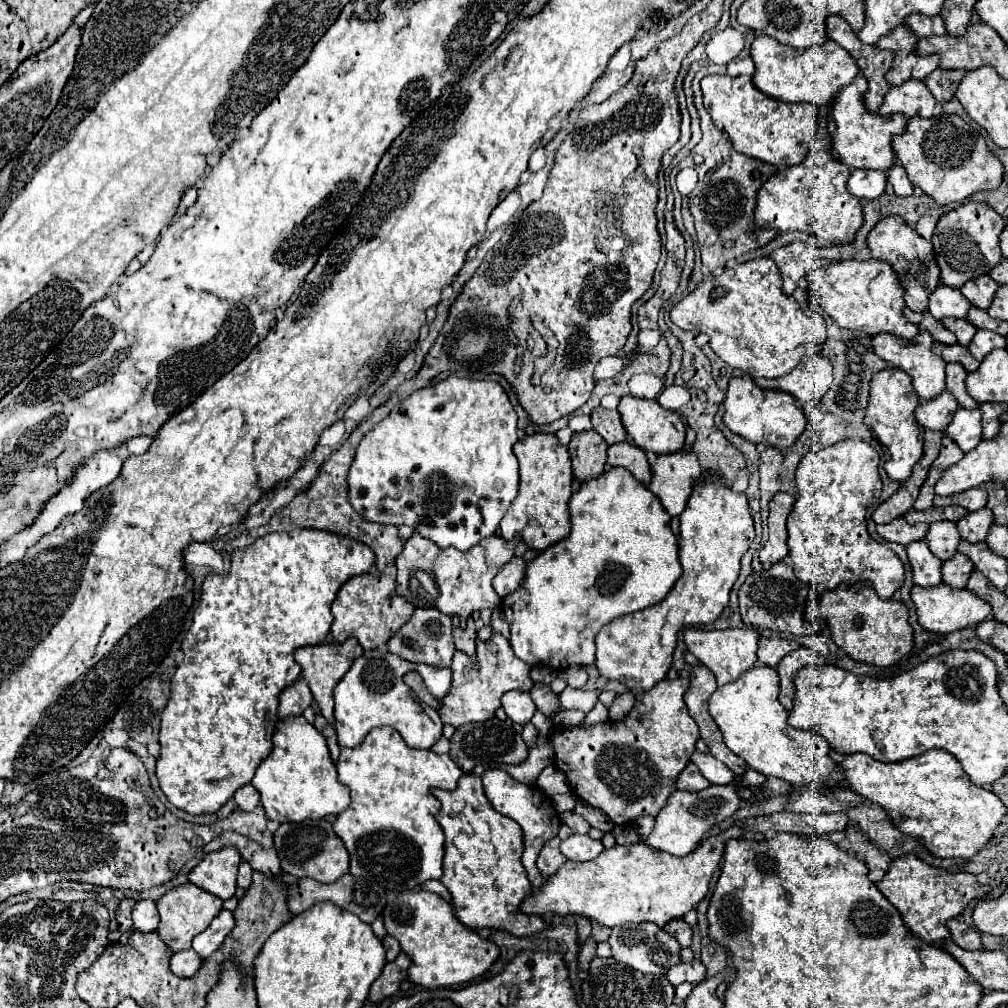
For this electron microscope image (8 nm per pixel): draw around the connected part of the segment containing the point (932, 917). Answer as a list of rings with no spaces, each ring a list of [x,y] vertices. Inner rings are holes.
[[[915,855],[897,857],[885,877],[877,883],[877,889],[897,907],[901,913],[901,919],[913,931],[913,935],[919,935],[921,941],[939,941],[949,937],[949,929],[945,923],[957,915],[963,913],[967,903],[975,897],[981,897],[987,893],[983,885],[979,885],[975,875],[969,873],[947,873],[943,869],[935,869]]]

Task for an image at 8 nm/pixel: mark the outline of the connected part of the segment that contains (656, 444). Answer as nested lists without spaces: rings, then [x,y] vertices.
[[[627,395],[619,401],[617,411],[621,415],[621,421],[623,421],[627,435],[643,451],[651,451],[651,453],[657,453],[657,455],[669,455],[669,453],[683,449],[683,445],[685,445],[685,423],[683,423],[679,413],[663,409],[657,401],[637,399],[637,397],[631,397],[631,395]]]

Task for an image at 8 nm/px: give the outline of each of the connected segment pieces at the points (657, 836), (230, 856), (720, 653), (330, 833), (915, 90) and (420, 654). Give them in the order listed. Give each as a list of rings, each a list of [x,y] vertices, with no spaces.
[[[711,785],[709,789],[699,791],[699,793],[673,791],[673,795],[669,795],[665,807],[657,813],[655,827],[653,827],[651,835],[645,839],[645,843],[653,851],[669,853],[675,857],[685,857],[697,847],[697,843],[709,829],[713,829],[717,823],[731,817],[737,811],[739,803],[741,803],[741,799],[737,797],[737,791],[733,785]]]
[[[223,847],[205,855],[205,859],[189,873],[189,881],[225,901],[235,893],[239,863],[239,851],[235,847]]]
[[[751,627],[747,629],[723,629],[723,631],[701,631],[701,629],[685,629],[683,631],[685,645],[689,653],[693,653],[705,667],[709,667],[717,679],[717,685],[731,683],[743,671],[751,669],[757,661],[757,639],[759,633]]]
[[[325,819],[279,825],[275,831],[275,849],[281,859],[281,869],[293,877],[311,877],[321,883],[333,883],[349,871],[349,853]]]
[[[909,79],[897,87],[891,87],[885,95],[883,105],[879,107],[879,115],[893,115],[901,113],[907,119],[919,117],[933,117],[933,107],[937,105],[931,91],[925,87],[923,81]]]
[[[435,607],[415,609],[413,617],[405,623],[405,627],[401,627],[401,631],[397,631],[393,639],[389,639],[387,649],[405,661],[425,663],[431,667],[449,667],[451,657],[455,653],[453,635],[451,635],[451,619],[447,615],[441,615],[441,611],[437,611]]]

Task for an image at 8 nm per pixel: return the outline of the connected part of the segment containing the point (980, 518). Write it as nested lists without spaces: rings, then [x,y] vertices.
[[[985,507],[985,509],[973,511],[967,517],[963,517],[957,523],[957,529],[959,529],[959,535],[961,535],[963,541],[979,543],[987,537],[987,531],[989,531],[991,525],[993,525],[993,513]]]

